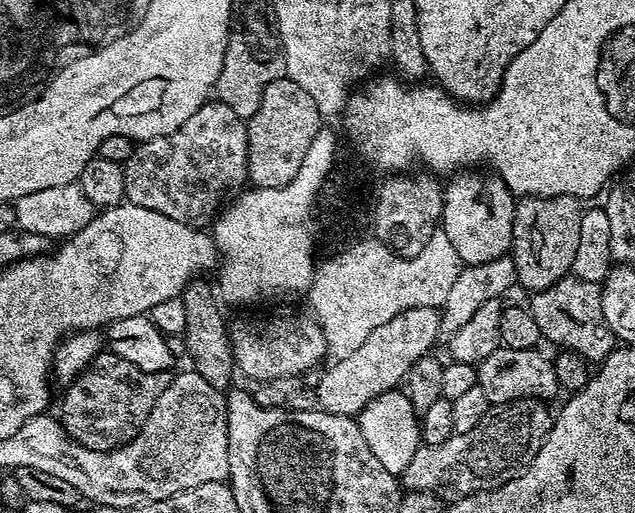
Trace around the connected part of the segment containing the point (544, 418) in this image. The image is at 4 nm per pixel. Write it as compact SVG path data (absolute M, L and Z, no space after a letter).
M519 398L516 402L496 404L489 409L486 416L478 424L478 428L470 428L465 434L453 434L446 444L437 446L421 445L414 452L414 460L406 464L402 475L402 486L405 491L431 490L441 496L463 496L477 494L480 490L492 490L496 486L506 484L528 467L530 460L538 456L546 436L554 421L553 411L548 411L543 401L536 398Z

